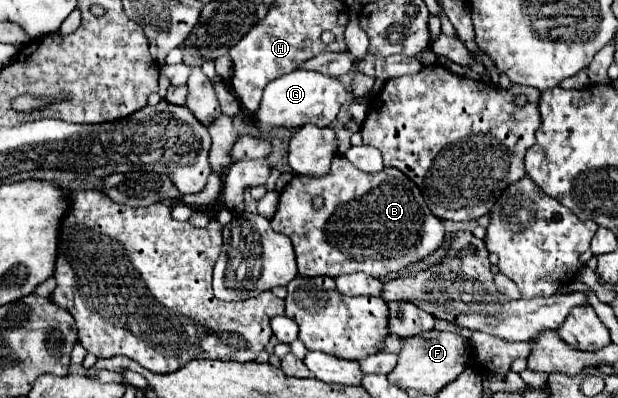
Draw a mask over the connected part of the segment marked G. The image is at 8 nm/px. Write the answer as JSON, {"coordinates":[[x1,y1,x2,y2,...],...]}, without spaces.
{"coordinates":[[294,70,290,74,284,74,276,80,272,80,264,88,264,96,260,102,260,110,256,112,254,120,258,128,272,130,278,126,304,126,304,124,316,124,316,126,330,126,336,120,338,110,342,104,358,100,352,90,346,88,346,84,340,78,332,78,328,74,320,74,316,70]]}

